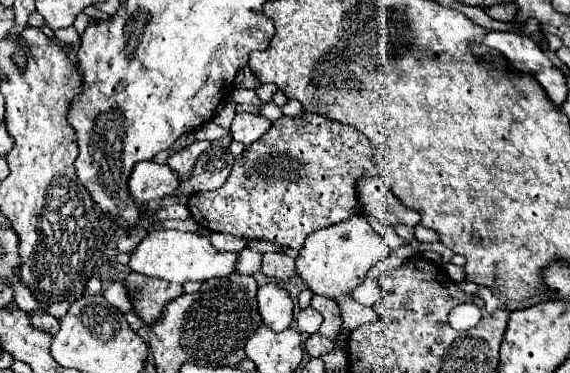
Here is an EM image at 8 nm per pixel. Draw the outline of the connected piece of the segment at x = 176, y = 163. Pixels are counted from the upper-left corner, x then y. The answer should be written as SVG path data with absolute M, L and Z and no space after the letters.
M204 140L204 142L194 142L192 146L188 146L188 148L180 150L180 152L176 152L174 156L170 156L170 158L168 158L168 166L170 166L174 172L178 172L182 180L188 180L192 166L196 164L198 156L200 156L208 146L210 146L210 142L206 142L206 140Z

